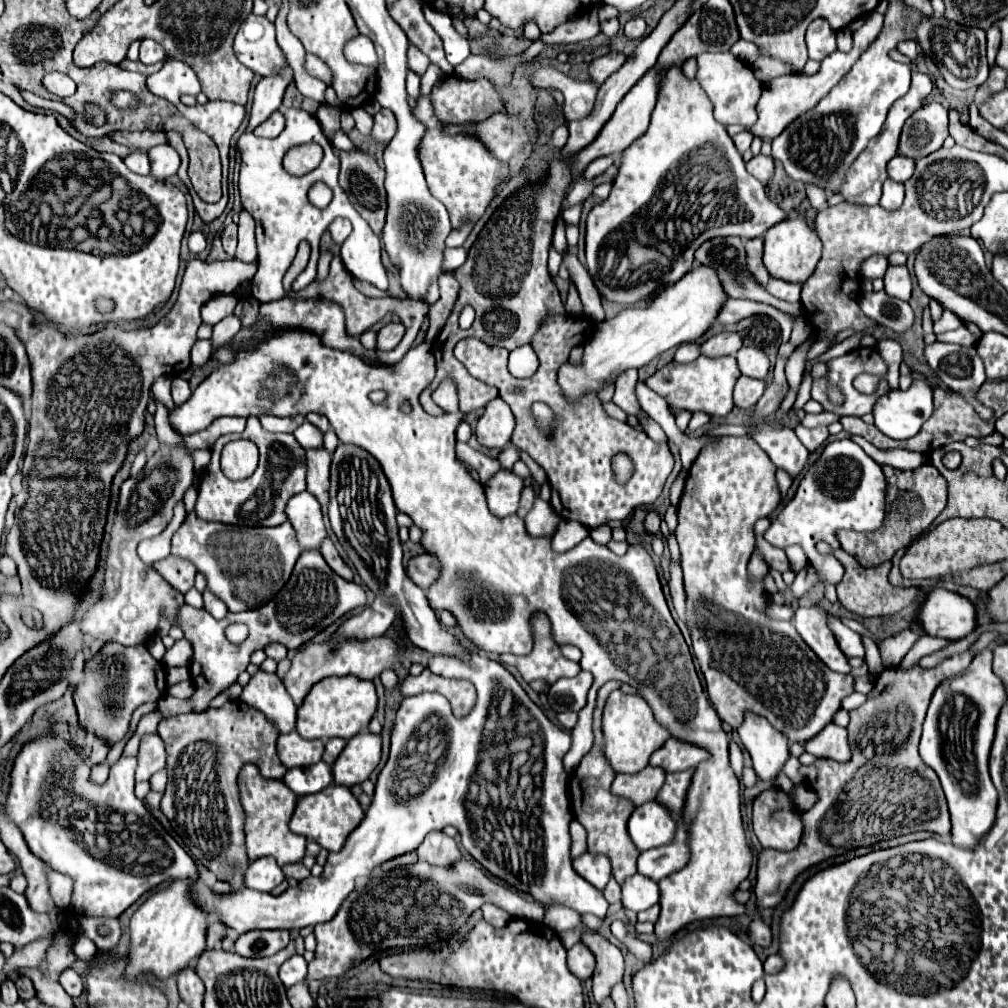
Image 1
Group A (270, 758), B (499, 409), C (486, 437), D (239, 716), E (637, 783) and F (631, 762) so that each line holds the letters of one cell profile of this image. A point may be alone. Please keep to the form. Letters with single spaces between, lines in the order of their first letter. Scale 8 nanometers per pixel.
A D
B C
E
F

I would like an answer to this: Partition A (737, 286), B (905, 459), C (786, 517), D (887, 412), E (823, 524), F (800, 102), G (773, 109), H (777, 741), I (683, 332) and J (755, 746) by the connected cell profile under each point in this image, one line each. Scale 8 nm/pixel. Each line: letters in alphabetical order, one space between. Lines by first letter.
A
B
C E
D
F G
H J
I

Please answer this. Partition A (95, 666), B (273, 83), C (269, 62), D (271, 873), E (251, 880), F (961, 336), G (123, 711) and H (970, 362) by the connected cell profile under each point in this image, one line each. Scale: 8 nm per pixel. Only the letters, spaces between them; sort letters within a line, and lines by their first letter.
A G
B
C
D E
F
H

